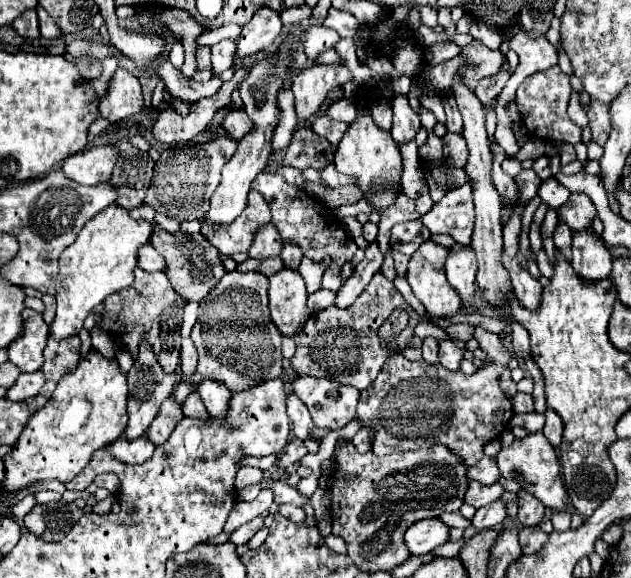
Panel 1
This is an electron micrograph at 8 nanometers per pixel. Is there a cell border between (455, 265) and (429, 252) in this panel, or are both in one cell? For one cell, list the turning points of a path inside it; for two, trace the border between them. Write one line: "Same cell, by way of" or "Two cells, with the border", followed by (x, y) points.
Two cells, with the border (448, 249), (448, 256), (444, 265), (445, 274), (450, 285), (460, 295), (463, 309)

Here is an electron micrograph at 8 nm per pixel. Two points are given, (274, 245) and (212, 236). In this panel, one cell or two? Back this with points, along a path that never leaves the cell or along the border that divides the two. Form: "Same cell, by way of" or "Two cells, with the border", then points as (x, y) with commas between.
Two cells, with the border (247, 253), (250, 250), (256, 231), (260, 229), (260, 227), (266, 226), (268, 223), (271, 222)

